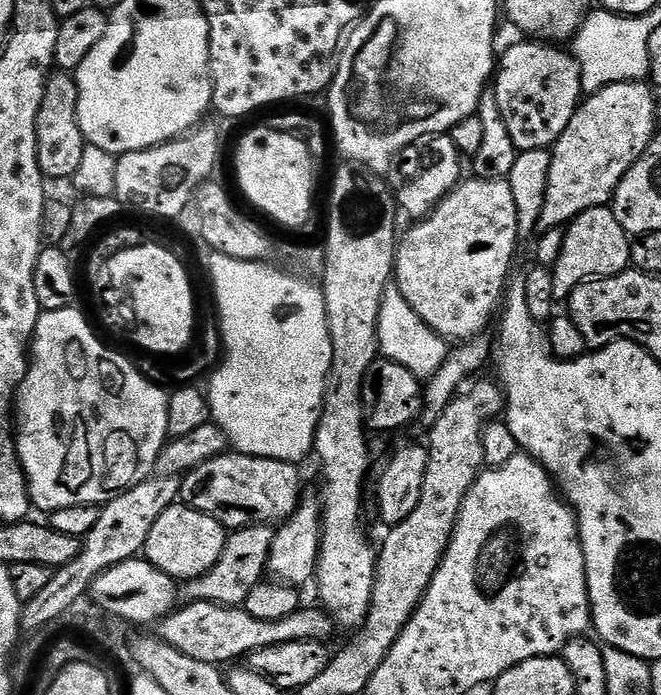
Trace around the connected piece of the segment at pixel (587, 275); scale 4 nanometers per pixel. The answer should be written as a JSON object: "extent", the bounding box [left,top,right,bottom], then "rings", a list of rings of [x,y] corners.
{"extent":[552,207,631,301],"rings":[[[611,207],[586,210],[567,225],[562,242],[562,254],[558,254],[552,268],[557,301],[567,301],[572,291],[588,280],[599,280],[601,276],[616,276],[619,272],[629,271],[631,259],[630,237],[622,230],[618,218],[614,218]]]}

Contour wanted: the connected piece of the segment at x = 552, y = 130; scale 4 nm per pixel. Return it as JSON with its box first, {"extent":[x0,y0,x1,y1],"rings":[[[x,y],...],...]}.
{"extent":[494,38,584,153],"rings":[[[532,38],[523,42],[525,44],[510,45],[505,52],[503,49],[494,76],[498,110],[502,110],[506,130],[510,130],[510,138],[514,138],[517,153],[551,149],[562,130],[570,126],[570,118],[574,118],[584,92],[580,63],[571,51],[564,49],[563,52],[560,49],[563,47]]]}

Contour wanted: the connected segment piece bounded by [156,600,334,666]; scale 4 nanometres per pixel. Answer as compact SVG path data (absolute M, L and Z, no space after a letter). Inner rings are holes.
M193 600L177 607L176 611L156 626L159 639L166 641L174 650L180 650L197 662L217 666L231 665L243 661L251 652L266 650L266 646L278 646L286 642L306 642L307 640L331 641L334 621L327 612L319 607L301 607L299 612L274 622L262 622L254 618L244 607L227 608L214 602ZM185 607L185 608L184 608ZM317 608L317 609L316 609ZM231 660L236 660L232 661Z

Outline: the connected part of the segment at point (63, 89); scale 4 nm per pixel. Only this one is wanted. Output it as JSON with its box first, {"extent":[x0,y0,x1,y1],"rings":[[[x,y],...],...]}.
{"extent":[36,71,86,181],"rings":[[[53,71],[44,87],[42,106],[38,106],[36,119],[36,149],[40,173],[49,181],[71,181],[74,170],[78,170],[78,165],[82,163],[85,147],[86,141],[78,122],[76,77],[71,72]]]}

